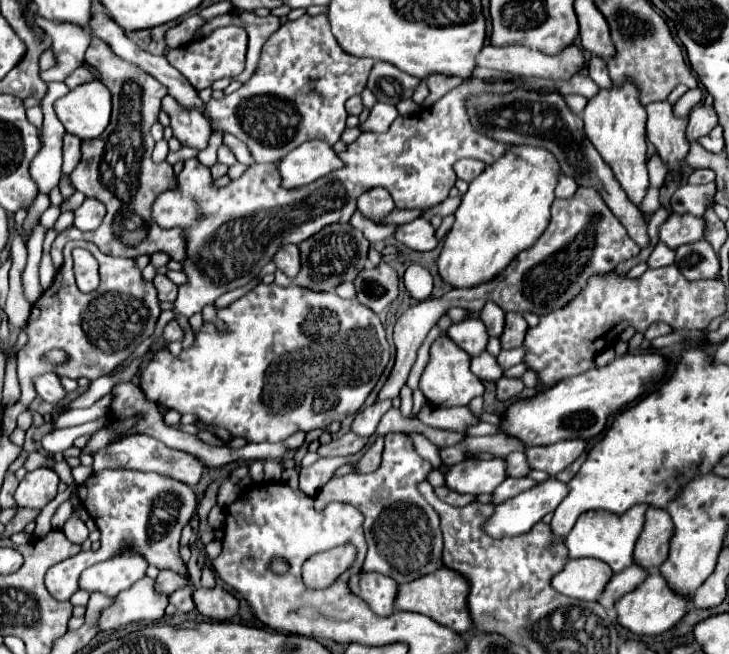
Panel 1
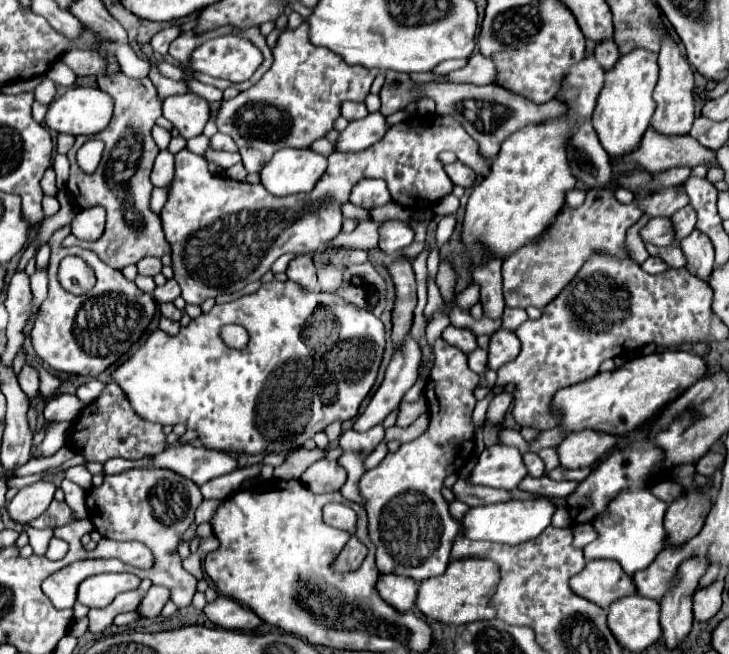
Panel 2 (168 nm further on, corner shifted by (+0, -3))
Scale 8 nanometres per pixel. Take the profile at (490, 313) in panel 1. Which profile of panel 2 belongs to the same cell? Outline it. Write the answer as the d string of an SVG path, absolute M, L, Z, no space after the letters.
M491 258L483 268L475 268L473 278L481 284L481 304L485 316L491 320L501 320L503 316L503 292L501 292L501 260Z

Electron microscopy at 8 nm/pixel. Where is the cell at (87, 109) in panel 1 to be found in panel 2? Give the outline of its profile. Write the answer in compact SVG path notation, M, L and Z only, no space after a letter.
M71 86L61 98L57 98L55 102L49 104L45 124L51 130L63 132L63 134L73 134L73 136L99 134L101 130L105 130L109 126L111 114L113 114L113 98L109 98L103 90L91 88L91 86Z

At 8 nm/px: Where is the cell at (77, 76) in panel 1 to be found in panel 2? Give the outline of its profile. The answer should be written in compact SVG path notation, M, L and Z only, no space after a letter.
M55 62L55 66L51 66L45 76L49 80L53 80L57 86L73 86L75 84L75 74L71 68L67 68L63 62Z

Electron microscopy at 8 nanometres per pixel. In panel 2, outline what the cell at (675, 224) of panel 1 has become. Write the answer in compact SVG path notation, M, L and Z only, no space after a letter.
M651 218L649 224L641 230L643 242L651 242L655 246L673 246L675 228L671 218Z

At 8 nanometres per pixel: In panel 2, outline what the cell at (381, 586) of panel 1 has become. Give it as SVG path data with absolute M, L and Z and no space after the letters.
M397 574L379 576L375 588L383 602L393 606L397 612L407 612L415 606L415 590L417 582L411 578L399 578Z

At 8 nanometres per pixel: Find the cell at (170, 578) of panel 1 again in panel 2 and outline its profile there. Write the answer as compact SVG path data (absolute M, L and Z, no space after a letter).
M151 586L149 592L145 594L145 598L141 600L139 612L143 618L155 618L161 614L161 608L165 606L165 602L171 598L169 590L165 586Z

